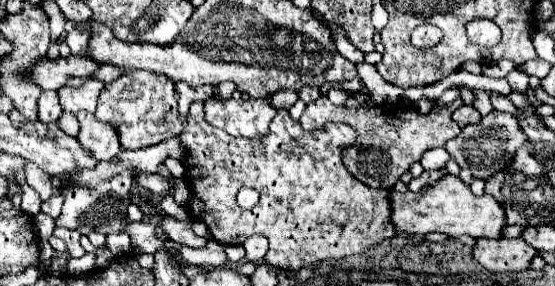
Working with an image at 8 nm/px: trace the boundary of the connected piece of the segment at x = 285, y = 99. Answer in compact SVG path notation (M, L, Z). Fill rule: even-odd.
M279 90L279 92L275 92L275 94L269 94L269 102L277 104L277 110L279 110L279 108L289 110L297 98L299 98L299 96L297 96L295 90Z

